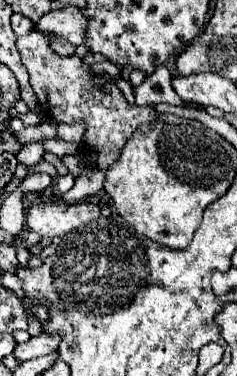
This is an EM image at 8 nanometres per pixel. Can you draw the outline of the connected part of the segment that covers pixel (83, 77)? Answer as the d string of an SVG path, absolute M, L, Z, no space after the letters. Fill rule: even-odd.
M38 30L18 36L16 48L20 52L22 64L28 70L30 86L36 92L38 110L54 122L82 120L86 124L84 144L96 148L100 170L108 170L138 126L150 124L158 118L158 112L152 106L130 106L114 82L108 82L100 88L92 86L94 74L88 70L88 64L80 62L78 56L56 56L56 52L52 52L48 46L48 38Z

